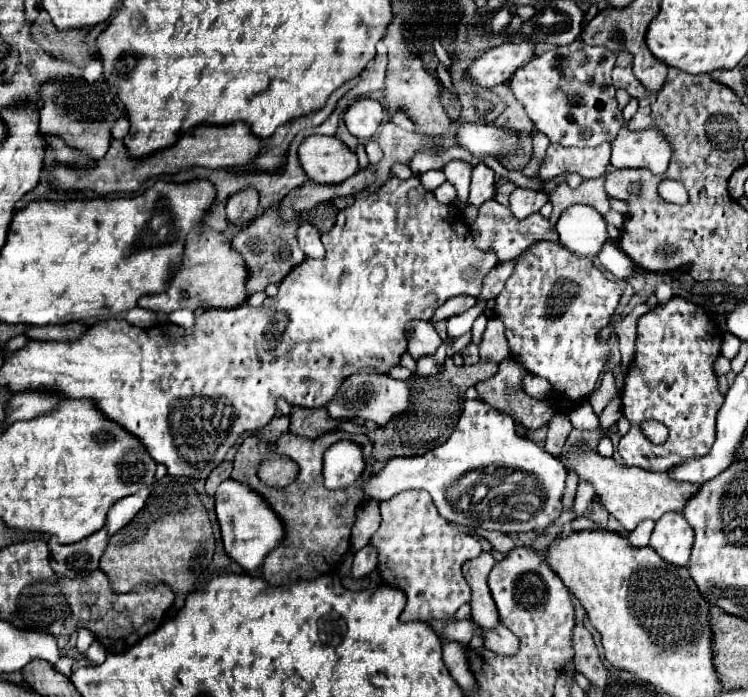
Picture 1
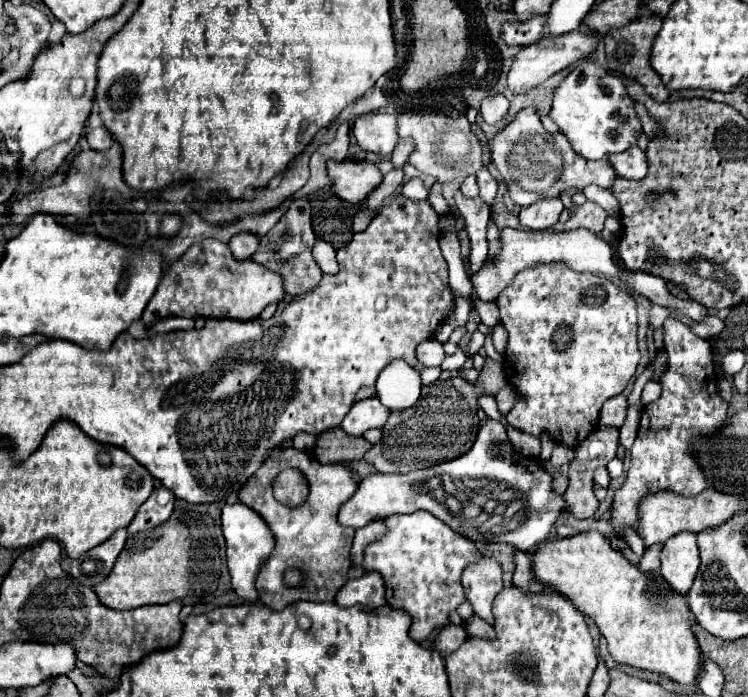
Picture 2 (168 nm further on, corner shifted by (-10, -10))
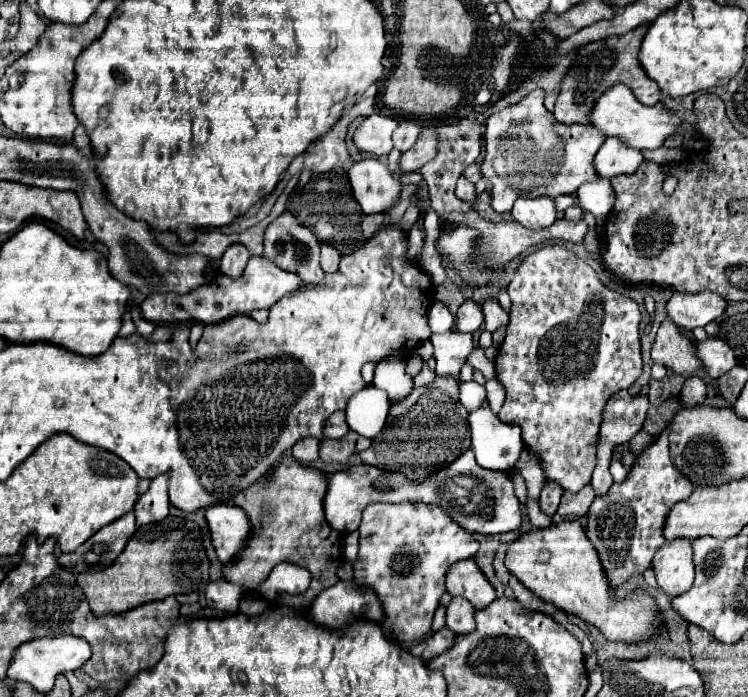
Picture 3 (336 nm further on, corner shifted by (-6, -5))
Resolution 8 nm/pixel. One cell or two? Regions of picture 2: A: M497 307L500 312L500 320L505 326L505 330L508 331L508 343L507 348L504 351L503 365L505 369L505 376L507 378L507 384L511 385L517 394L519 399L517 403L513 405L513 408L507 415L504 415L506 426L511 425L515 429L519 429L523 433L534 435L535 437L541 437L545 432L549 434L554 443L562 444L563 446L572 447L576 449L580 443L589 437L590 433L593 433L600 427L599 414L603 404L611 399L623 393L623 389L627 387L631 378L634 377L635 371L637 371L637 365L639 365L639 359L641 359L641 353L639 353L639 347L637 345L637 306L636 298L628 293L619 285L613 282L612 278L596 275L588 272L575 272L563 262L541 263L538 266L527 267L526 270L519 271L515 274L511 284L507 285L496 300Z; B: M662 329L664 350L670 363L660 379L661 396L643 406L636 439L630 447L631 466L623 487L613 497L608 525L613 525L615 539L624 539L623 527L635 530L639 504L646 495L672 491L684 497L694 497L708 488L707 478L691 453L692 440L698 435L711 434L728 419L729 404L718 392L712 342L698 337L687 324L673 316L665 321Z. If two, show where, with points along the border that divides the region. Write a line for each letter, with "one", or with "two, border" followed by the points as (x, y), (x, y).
A: one
B: one

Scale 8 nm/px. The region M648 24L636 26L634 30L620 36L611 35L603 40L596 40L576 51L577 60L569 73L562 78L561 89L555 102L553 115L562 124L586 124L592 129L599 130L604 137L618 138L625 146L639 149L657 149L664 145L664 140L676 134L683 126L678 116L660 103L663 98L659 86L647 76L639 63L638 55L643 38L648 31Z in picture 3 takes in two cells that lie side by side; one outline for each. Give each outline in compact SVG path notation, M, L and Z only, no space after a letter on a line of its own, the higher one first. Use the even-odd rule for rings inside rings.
M641 24L627 34L611 35L603 40L596 40L575 52L577 60L569 73L562 78L560 93L556 98L553 115L557 122L566 125L576 123L588 125L588 111L590 111L592 103L595 103L604 90L619 83L631 88L635 97L643 104L660 103L663 95L659 86L647 76L638 60L641 43L643 43L648 28L648 24Z
M623 83L614 84L603 91L603 94L592 103L588 111L588 127L599 130L604 137L618 138L625 146L639 149L657 149L664 145L664 140L676 134L683 126L683 122L678 116L669 111L662 103L654 105L643 104L631 88Z

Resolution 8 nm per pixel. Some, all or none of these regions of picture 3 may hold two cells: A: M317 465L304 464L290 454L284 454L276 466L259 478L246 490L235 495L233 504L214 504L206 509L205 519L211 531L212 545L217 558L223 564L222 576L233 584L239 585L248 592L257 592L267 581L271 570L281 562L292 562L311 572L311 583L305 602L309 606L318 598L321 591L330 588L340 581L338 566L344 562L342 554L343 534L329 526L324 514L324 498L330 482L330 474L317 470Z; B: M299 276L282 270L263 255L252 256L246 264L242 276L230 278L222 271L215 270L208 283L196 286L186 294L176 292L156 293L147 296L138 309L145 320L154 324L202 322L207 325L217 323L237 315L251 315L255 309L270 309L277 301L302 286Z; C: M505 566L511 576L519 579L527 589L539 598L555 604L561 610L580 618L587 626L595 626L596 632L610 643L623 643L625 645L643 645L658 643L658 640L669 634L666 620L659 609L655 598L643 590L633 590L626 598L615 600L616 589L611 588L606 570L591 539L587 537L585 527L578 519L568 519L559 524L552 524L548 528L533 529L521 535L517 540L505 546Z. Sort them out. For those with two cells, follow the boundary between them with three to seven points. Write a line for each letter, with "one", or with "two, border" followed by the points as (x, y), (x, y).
A: two, border (232, 504), (244, 511), (251, 528), (248, 542), (242, 551), (229, 563), (223, 565)
B: one
C: one

